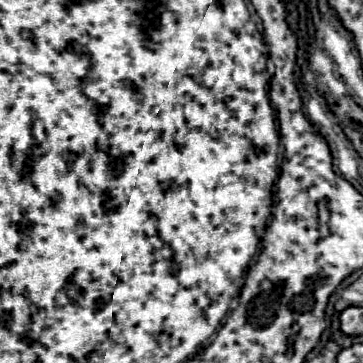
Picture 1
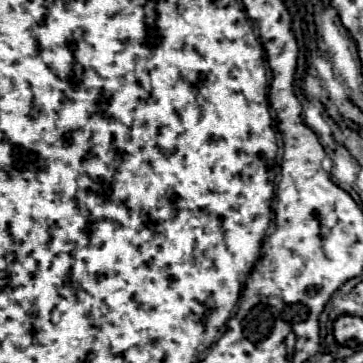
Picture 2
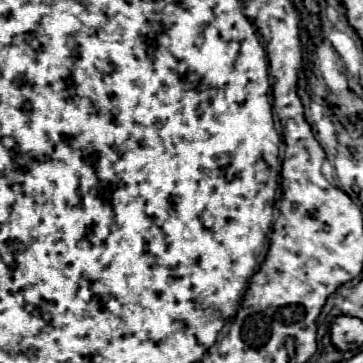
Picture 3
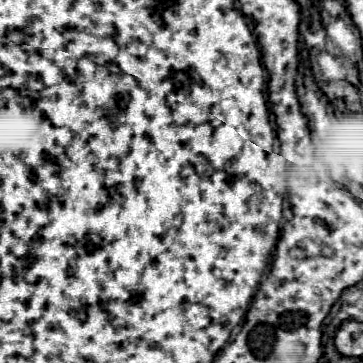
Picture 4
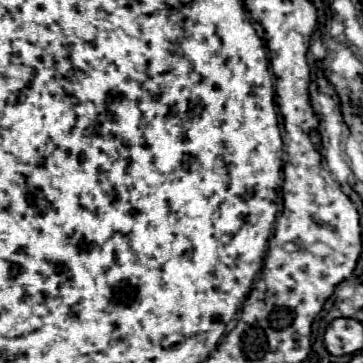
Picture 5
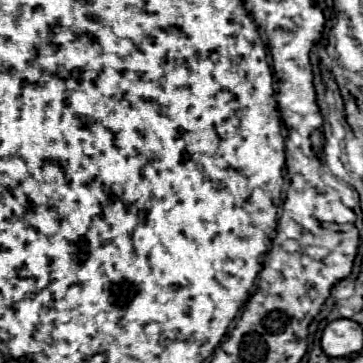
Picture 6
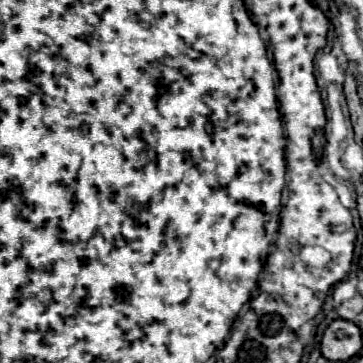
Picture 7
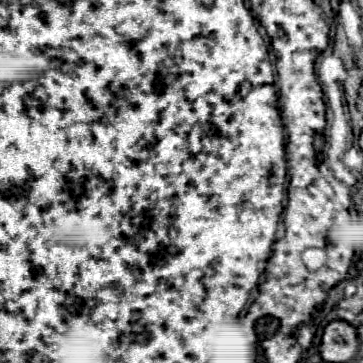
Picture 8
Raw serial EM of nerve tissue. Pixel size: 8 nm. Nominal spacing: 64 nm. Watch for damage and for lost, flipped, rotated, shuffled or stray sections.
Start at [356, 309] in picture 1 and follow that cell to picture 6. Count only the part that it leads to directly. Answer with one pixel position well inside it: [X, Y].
[343, 338]

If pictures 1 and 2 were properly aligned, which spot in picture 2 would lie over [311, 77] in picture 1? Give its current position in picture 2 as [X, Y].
[308, 85]

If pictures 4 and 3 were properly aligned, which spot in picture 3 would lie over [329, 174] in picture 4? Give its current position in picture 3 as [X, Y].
[336, 178]

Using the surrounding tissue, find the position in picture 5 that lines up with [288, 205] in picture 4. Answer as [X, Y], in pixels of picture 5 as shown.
[281, 201]

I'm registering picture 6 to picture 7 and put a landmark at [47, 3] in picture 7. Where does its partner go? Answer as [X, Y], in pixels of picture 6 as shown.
[47, 3]

